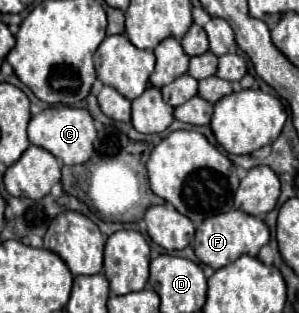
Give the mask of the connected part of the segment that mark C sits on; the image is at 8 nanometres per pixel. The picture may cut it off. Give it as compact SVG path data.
M66 105L48 107L30 119L28 139L32 145L38 145L50 151L64 165L78 165L78 163L86 163L94 151L92 145L96 141L96 127L94 127L94 119L88 113L88 109L66 107Z

